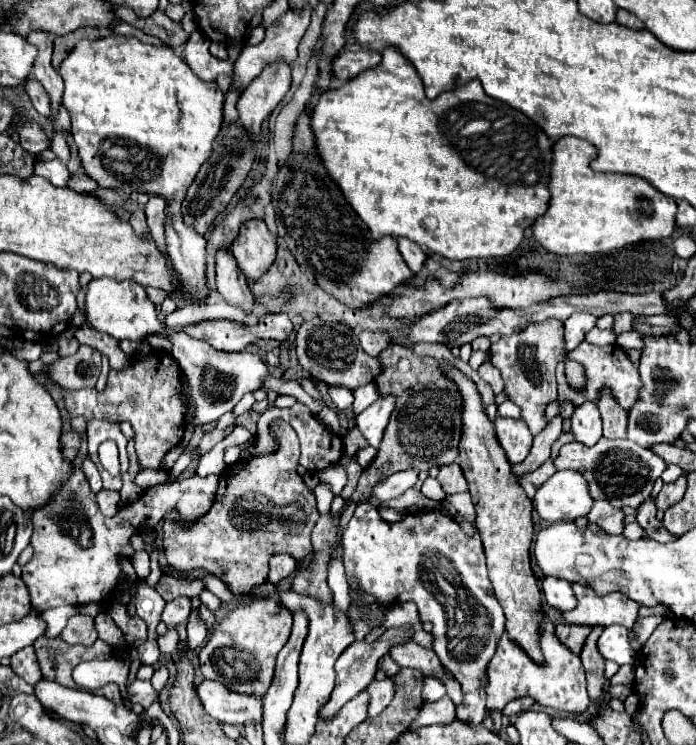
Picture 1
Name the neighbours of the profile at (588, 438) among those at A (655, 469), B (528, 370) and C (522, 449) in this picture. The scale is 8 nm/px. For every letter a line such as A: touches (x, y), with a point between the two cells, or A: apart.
A: touches (588, 445)
B: apart
C: apart

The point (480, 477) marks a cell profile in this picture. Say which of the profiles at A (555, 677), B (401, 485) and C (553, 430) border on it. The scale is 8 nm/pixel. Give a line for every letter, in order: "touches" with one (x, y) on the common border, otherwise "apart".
A: touches (539, 644)
B: apart
C: touches (512, 474)

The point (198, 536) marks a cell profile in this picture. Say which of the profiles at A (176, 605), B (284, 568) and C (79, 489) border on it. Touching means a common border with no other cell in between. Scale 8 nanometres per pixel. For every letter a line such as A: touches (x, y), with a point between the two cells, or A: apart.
A: apart
B: touches (275, 554)
C: touches (212, 503)

